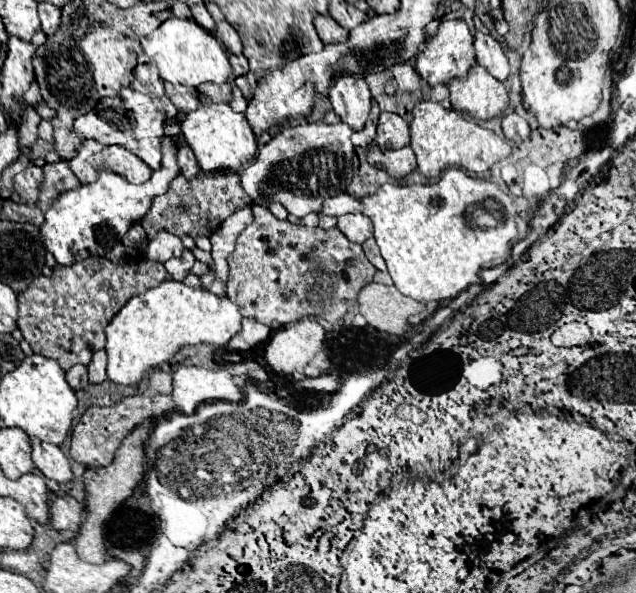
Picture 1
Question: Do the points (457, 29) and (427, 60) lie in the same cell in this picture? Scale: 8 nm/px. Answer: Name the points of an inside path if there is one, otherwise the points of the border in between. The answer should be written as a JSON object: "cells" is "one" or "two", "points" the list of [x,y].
{"cells":"one","points":[[439,62]]}

